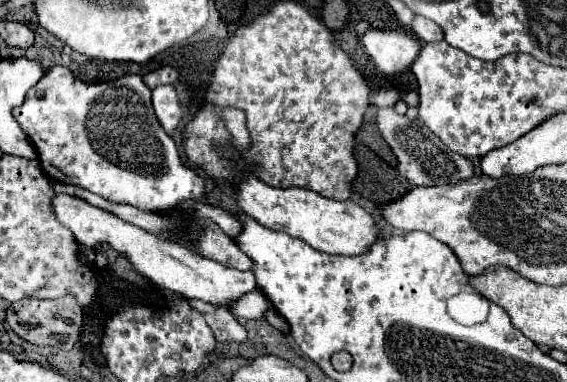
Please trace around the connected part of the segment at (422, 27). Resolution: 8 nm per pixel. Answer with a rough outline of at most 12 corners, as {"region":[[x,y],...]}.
{"region":[[415,16],[411,28],[423,42],[443,38],[433,20]]}

